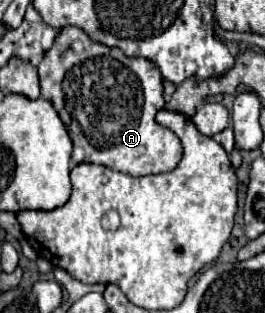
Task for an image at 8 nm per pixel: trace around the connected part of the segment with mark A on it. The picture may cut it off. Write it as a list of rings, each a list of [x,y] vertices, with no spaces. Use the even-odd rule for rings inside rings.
[[[68,25],[44,55],[38,73],[42,97],[54,105],[72,139],[74,163],[96,163],[132,177],[168,173],[180,163],[180,139],[154,121],[164,97],[160,71],[148,59],[126,57],[120,49],[108,49]],[[74,41],[84,45],[80,53],[72,51]]]

